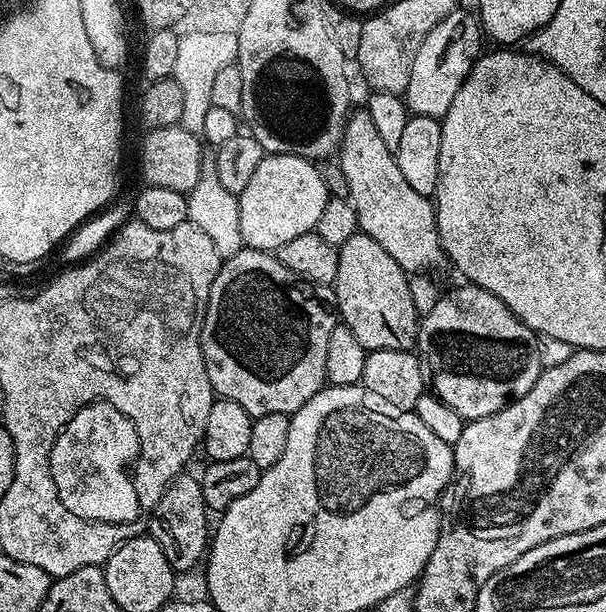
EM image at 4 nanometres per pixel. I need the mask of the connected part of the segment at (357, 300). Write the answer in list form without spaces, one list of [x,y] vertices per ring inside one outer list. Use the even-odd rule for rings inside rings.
[[[361,233],[348,237],[344,245],[338,248],[338,272],[333,281],[336,311],[341,322],[356,333],[356,341],[366,348],[367,352],[379,351],[380,349],[411,350],[418,341],[418,325],[420,316],[416,305],[412,305],[412,293],[408,272],[396,261],[392,261],[389,253],[384,253],[381,245],[376,245],[372,237]]]

